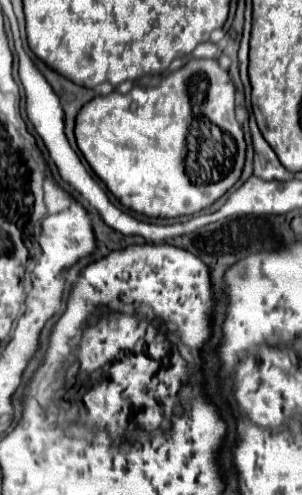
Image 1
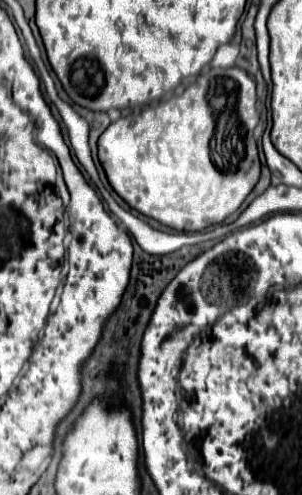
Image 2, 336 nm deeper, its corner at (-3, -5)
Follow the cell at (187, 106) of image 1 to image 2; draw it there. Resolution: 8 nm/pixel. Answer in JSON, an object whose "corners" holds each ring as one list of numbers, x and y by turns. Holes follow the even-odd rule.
{"corners":[[231,67,231,69,207,69,203,71,197,81,187,87,181,95,175,95,171,97,169,101,161,101,157,107,147,107,143,109,139,115,127,115,127,117,121,117,117,119,115,123,111,123,99,137,97,141,97,147,99,147,99,161,103,165,103,171,111,183,111,187,115,189,115,193,135,211,171,227,171,229,177,229,177,231,201,231,201,229,207,229,211,225,217,225,221,223,223,219,227,219,231,213,235,213,241,203,247,199,247,195,251,193,251,189,255,187,255,183,259,181,259,175,261,175,261,167,259,167,259,155,257,155,257,143,253,139,253,131,255,131,255,125,259,123,259,115,257,115,257,109,255,109,255,101,257,101,257,93,255,93,255,83,253,79,237,69,237,67]]}

